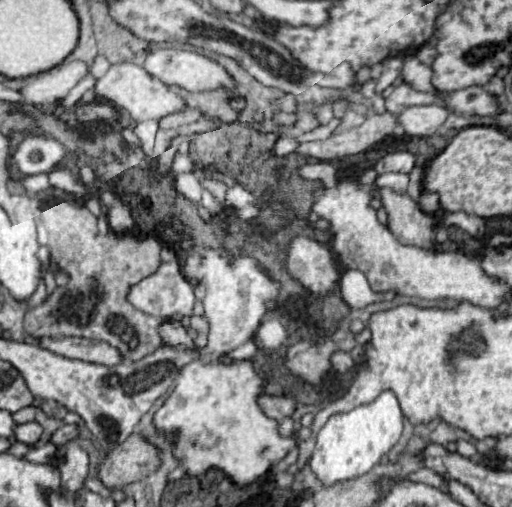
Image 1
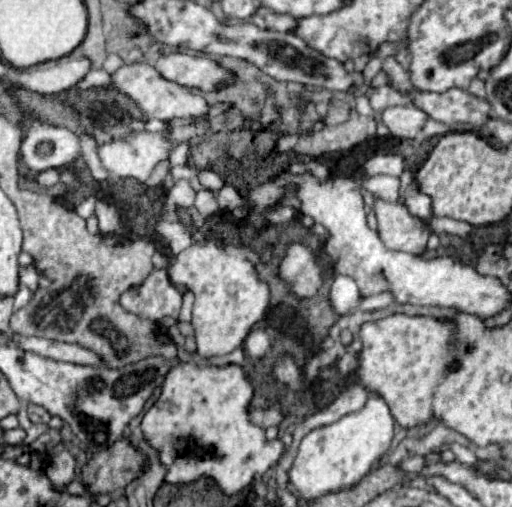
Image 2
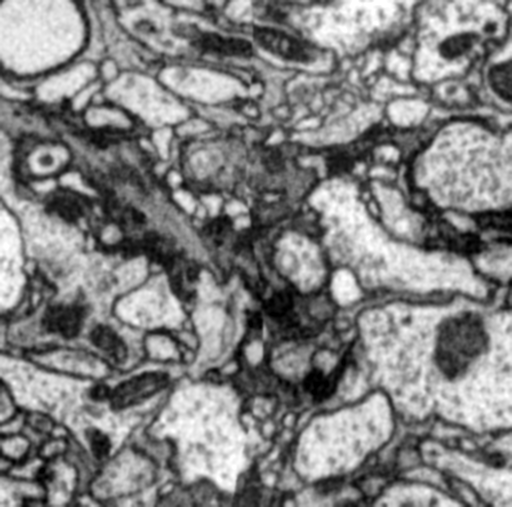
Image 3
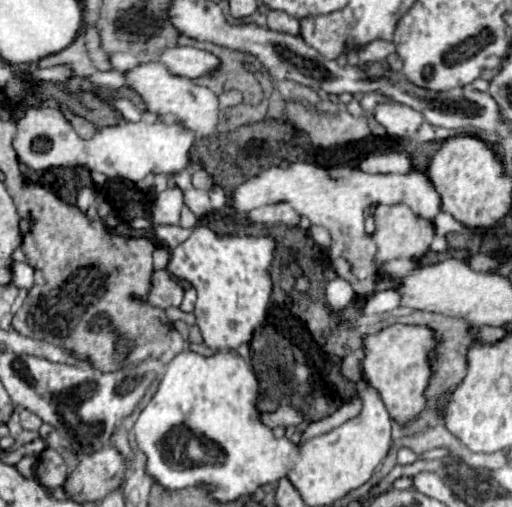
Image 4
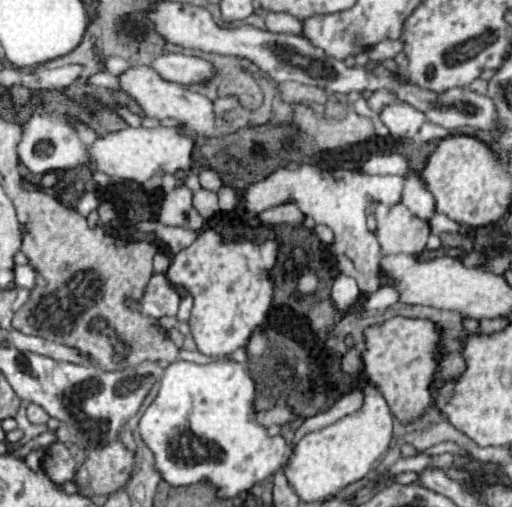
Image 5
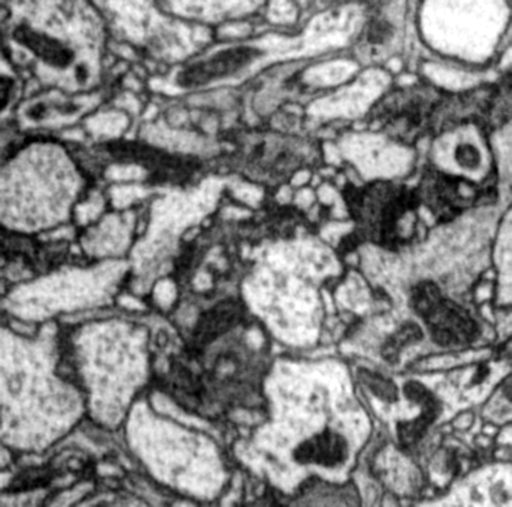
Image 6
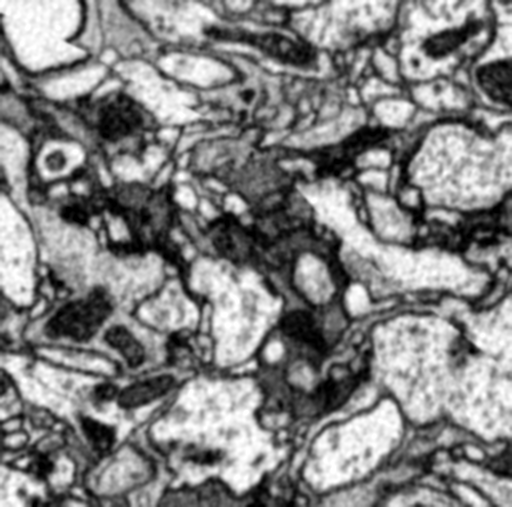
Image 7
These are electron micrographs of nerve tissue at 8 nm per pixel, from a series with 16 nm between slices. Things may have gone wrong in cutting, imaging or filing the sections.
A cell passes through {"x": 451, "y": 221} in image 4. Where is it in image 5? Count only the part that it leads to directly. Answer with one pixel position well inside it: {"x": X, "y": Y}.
{"x": 438, "y": 222}

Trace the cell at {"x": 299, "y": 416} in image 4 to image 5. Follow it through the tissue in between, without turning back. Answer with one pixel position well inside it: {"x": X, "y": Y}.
{"x": 282, "y": 414}

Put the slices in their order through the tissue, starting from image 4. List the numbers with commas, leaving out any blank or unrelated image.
4, 5, 6, 2, 7, 1, 3

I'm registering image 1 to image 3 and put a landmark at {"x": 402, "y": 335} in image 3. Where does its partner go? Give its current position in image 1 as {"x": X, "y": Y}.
{"x": 409, "y": 338}

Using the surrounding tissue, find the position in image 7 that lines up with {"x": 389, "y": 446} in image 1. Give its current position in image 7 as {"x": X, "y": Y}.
{"x": 390, "y": 452}

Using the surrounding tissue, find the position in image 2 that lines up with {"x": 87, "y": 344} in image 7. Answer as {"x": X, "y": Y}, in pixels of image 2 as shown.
{"x": 73, "y": 335}

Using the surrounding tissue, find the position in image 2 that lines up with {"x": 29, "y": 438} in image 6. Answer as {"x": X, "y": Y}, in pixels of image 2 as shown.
{"x": 492, "y": 432}

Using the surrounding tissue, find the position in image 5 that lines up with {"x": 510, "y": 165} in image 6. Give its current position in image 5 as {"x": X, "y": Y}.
{"x": 2, "y": 156}

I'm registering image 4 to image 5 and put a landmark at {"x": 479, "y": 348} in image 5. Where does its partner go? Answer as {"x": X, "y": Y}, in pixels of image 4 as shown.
{"x": 480, "y": 354}

